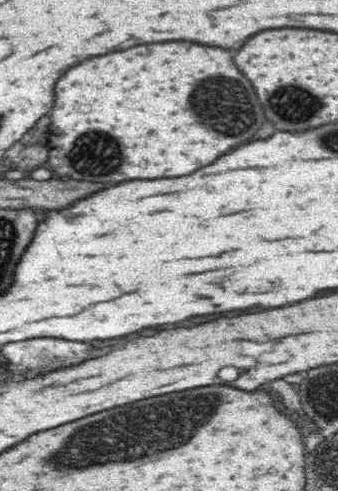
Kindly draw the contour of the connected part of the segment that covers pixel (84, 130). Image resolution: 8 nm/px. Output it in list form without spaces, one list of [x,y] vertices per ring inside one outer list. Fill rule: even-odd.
[[[191,41],[135,45],[125,51],[89,57],[59,77],[55,83],[55,101],[51,109],[51,145],[55,147],[48,153],[46,167],[55,176],[67,175],[97,183],[189,175],[235,145],[251,141],[265,121],[255,89],[235,67],[231,53]],[[67,147],[79,147],[79,161],[61,161],[71,151]]]

